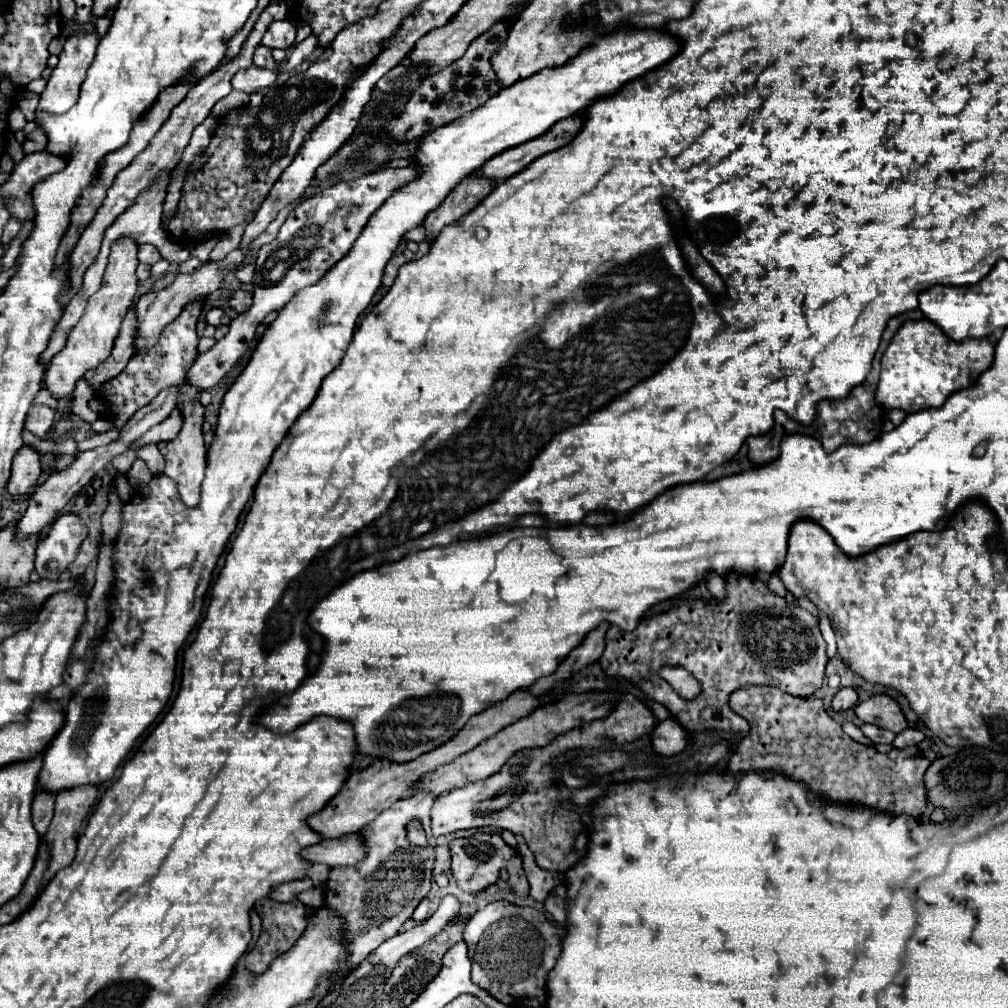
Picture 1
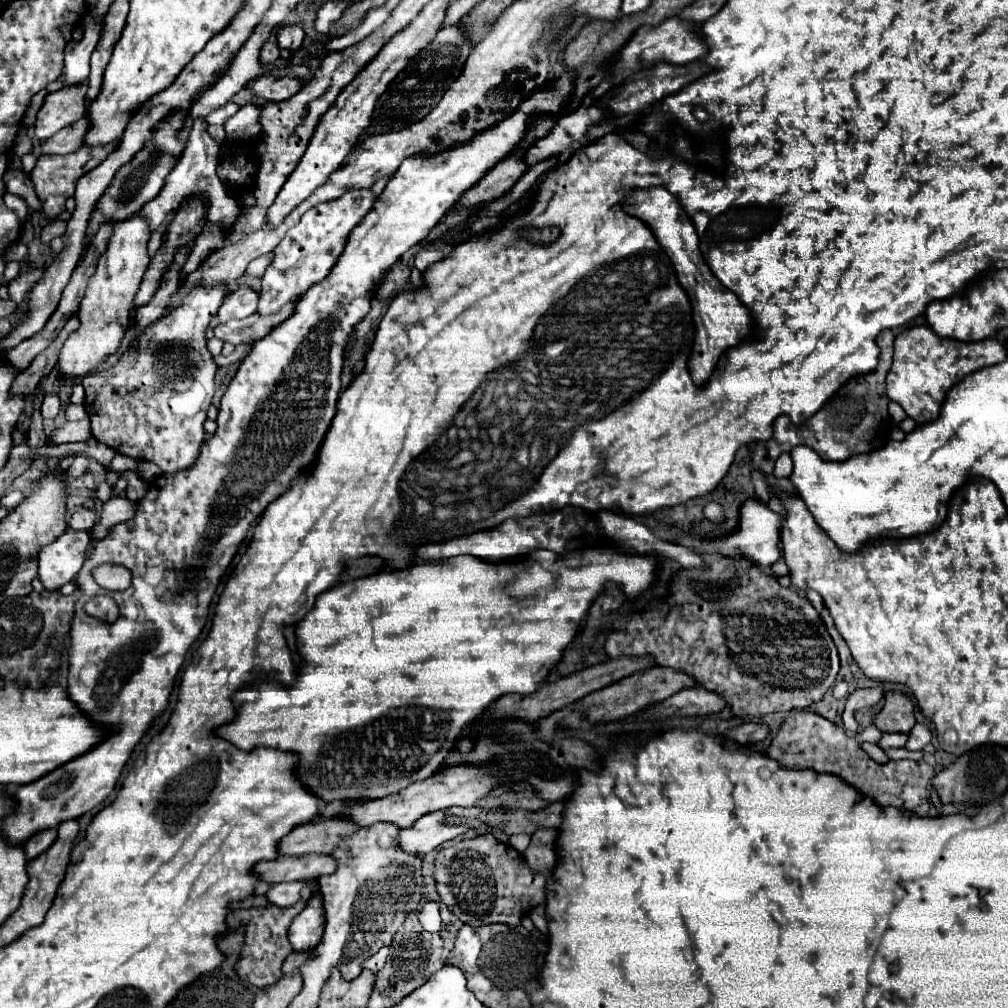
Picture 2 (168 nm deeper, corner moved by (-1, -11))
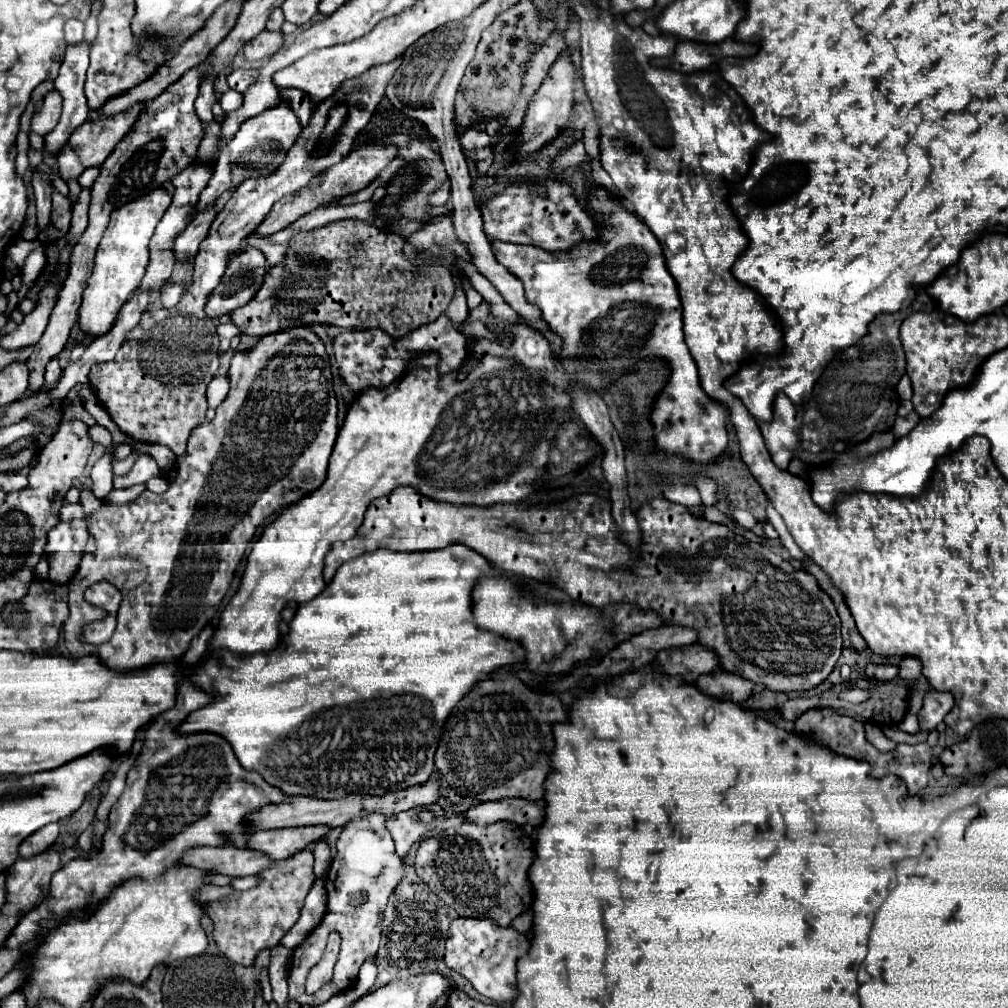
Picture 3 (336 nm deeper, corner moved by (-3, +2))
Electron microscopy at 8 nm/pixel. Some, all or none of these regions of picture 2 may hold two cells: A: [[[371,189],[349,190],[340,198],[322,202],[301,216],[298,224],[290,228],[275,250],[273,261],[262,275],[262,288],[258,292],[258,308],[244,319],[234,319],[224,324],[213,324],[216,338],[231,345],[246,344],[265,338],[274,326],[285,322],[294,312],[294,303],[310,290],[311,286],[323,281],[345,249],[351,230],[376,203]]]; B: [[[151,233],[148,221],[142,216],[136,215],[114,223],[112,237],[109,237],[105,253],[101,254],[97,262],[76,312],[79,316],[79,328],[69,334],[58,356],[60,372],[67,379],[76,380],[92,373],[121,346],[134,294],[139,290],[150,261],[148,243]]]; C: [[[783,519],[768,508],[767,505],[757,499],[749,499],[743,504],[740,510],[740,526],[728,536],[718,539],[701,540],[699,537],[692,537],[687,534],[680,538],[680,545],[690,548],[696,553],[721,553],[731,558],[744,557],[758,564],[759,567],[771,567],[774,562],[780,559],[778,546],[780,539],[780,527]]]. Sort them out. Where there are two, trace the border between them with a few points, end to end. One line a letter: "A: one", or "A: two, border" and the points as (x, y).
A: two, border (292, 304), (288, 303), (278, 312), (271, 313), (268, 316), (263, 316), (255, 311)
B: one
C: one

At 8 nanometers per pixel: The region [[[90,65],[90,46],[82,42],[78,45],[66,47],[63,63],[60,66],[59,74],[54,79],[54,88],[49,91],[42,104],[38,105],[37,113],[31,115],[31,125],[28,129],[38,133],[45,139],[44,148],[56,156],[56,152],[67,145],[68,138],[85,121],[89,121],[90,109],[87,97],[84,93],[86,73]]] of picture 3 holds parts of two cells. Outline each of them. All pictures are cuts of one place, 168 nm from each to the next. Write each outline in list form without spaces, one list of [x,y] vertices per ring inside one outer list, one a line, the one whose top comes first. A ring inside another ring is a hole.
[[[82,42],[78,45],[70,45],[66,47],[66,53],[64,53],[63,63],[60,66],[59,74],[54,79],[54,89],[59,91],[63,96],[63,109],[61,117],[57,126],[44,137],[44,148],[56,156],[56,152],[67,145],[68,138],[73,133],[73,130],[77,129],[79,125],[83,125],[85,121],[89,121],[90,109],[87,101],[87,97],[84,93],[84,84],[86,80],[86,73],[90,65],[90,46],[87,43]]]
[[[54,88],[49,91],[42,104],[38,105],[37,113],[31,115],[31,125],[28,129],[46,137],[57,126],[63,109],[63,96]]]

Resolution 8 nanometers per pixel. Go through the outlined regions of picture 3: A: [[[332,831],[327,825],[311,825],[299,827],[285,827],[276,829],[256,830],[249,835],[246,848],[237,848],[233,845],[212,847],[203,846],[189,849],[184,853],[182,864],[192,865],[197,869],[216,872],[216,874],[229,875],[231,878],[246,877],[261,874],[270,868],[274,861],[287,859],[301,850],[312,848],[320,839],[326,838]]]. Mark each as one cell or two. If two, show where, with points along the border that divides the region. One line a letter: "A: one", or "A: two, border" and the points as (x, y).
A: two, border (246, 848), (250, 847), (265, 851), (274, 860)

